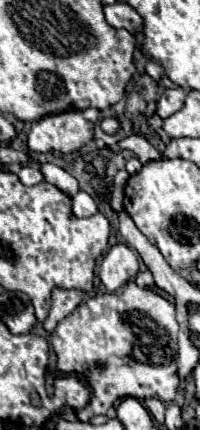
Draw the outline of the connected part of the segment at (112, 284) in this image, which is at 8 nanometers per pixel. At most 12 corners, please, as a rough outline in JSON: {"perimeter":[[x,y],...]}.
{"perimeter":[[127,244],[103,258],[99,278],[119,290],[135,278],[139,262]]}

